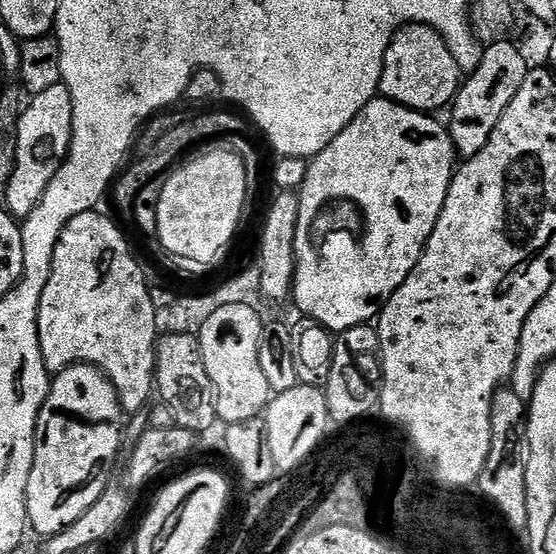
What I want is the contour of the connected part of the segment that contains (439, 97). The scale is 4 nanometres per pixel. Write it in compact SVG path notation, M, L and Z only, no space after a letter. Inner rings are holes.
M403 25L394 35L386 51L380 76L380 93L389 101L396 101L419 113L435 114L435 109L447 110L456 100L462 84L460 65L450 55L446 39L429 25Z

